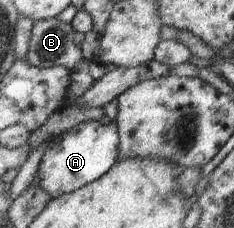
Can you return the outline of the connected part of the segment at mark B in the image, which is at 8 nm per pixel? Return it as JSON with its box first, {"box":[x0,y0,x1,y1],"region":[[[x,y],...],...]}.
{"box":[25,18,85,73],"region":[[[59,18],[36,20],[31,29],[31,38],[25,59],[30,65],[37,68],[52,68],[62,66],[72,73],[79,71],[76,67],[85,61],[80,46],[74,44],[72,35],[75,31],[70,24],[60,21]]]}

